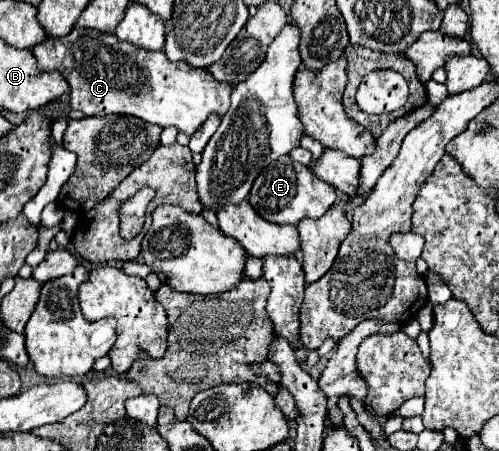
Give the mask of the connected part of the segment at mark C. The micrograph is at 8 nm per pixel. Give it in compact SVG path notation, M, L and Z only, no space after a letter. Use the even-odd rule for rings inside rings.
M73 28L63 38L49 38L43 44L31 48L37 58L39 68L45 72L57 70L71 86L71 108L81 110L85 116L97 114L129 114L137 116L149 124L159 126L175 126L179 132L191 136L211 112L225 114L229 110L229 94L233 90L227 82L217 82L209 70L193 68L187 62L171 62L163 50L147 52L137 46L129 46L129 42L119 42L115 34L101 34L97 30Z

